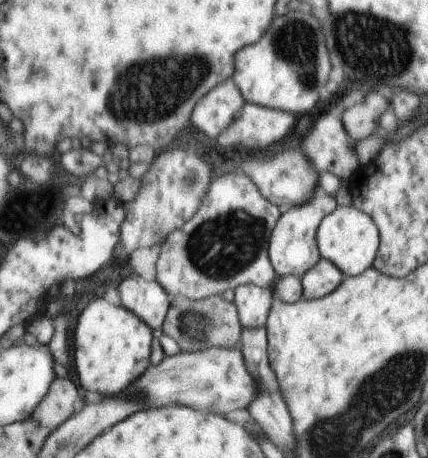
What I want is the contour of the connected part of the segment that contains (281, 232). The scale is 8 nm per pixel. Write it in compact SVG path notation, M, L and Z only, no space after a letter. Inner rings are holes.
M316 189L314 196L300 206L292 206L285 212L280 212L272 234L269 236L268 256L270 265L278 277L302 277L319 260L319 253L315 242L315 233L320 220L325 219L330 212L337 208L333 196L329 196L322 189Z

